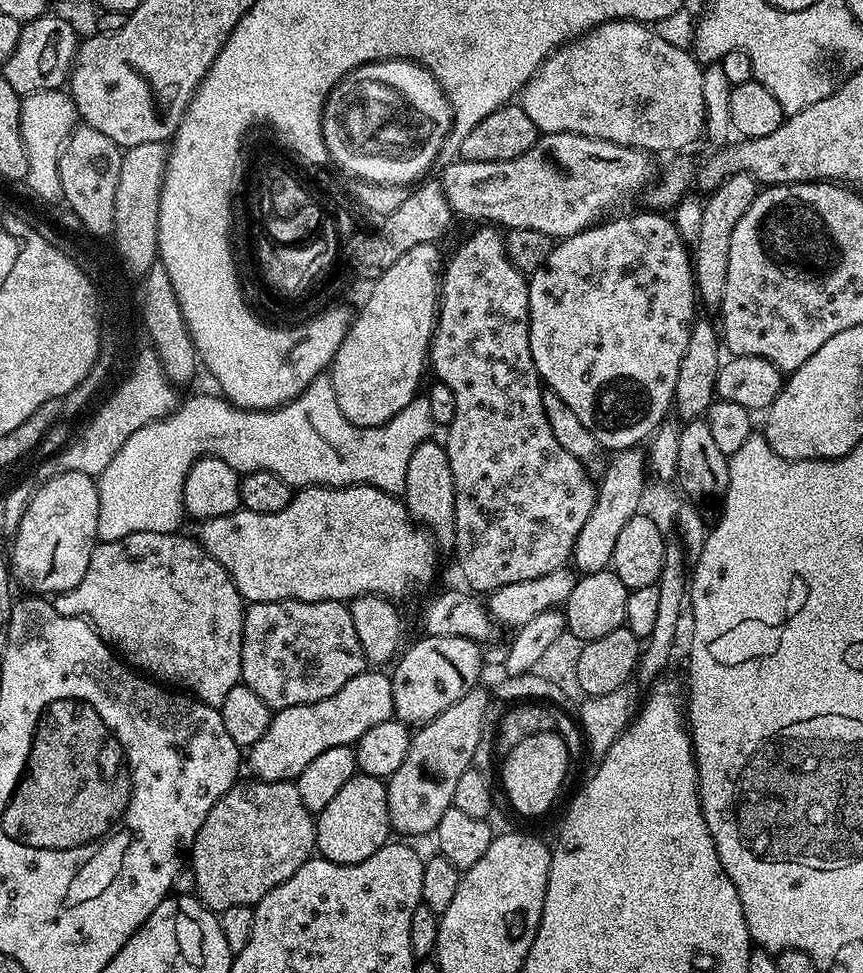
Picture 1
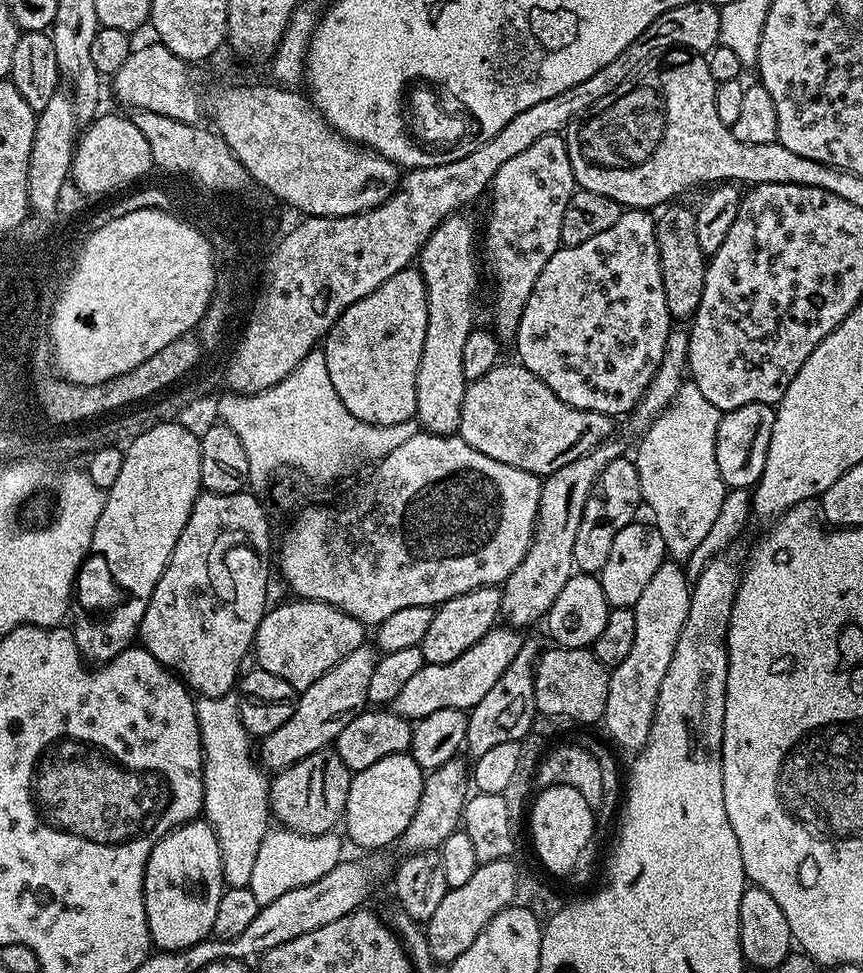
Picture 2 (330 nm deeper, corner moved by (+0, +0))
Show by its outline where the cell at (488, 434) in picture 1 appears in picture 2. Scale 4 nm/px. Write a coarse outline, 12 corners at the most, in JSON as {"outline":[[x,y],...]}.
{"outline":[[560,134],[490,185],[490,327],[515,341],[578,185]]}

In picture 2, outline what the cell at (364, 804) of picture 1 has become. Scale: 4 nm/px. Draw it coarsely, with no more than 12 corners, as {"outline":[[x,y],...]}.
{"outline":[[408,752],[354,772],[342,828],[395,845],[425,775]]}

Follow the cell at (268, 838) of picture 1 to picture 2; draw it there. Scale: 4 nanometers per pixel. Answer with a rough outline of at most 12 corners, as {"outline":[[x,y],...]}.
{"outline":[[331,747],[271,777],[271,815],[303,836],[344,819],[352,774]]}

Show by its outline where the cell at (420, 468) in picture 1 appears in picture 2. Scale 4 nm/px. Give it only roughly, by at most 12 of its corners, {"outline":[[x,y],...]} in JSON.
{"outline":[[464,214],[420,249],[426,342],[415,419],[459,433],[478,236]]}

